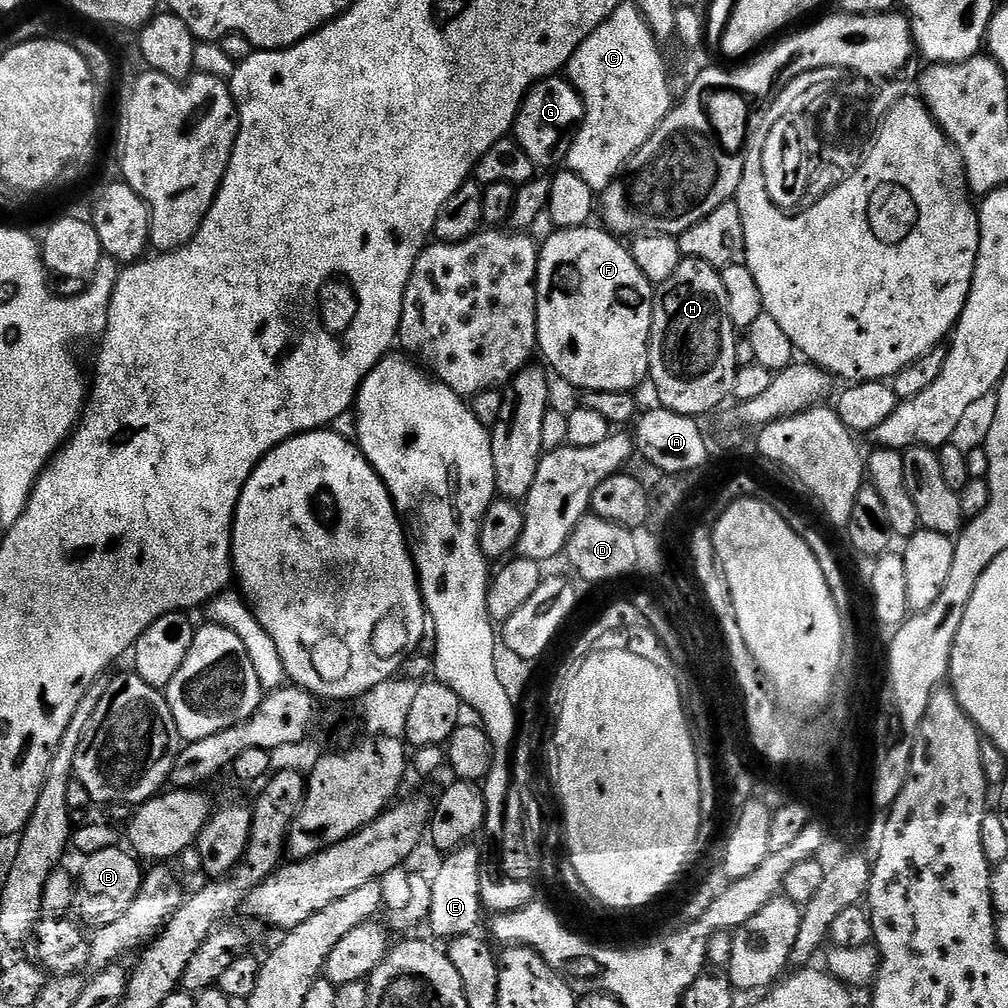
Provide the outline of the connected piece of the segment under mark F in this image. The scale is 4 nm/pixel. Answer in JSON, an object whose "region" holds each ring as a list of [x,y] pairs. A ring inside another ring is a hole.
{"region":[[[585,226],[582,228],[561,228],[554,235],[547,237],[539,245],[540,261],[536,267],[536,343],[539,355],[548,359],[547,367],[553,373],[557,372],[562,379],[584,392],[610,390],[611,392],[632,392],[640,383],[649,379],[648,374],[648,343],[652,329],[652,302],[654,299],[654,285],[638,270],[638,262],[634,262],[631,251],[624,248],[619,239],[603,227]]]}

